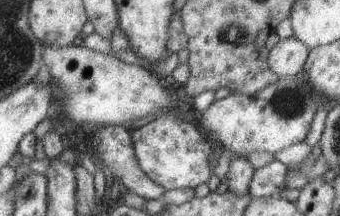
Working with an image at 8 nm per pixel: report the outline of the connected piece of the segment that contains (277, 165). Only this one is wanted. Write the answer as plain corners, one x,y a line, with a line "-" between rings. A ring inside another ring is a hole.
271,161
269,164
253,170
253,175
248,185
250,197
280,197
280,191
285,187
287,166
280,161

